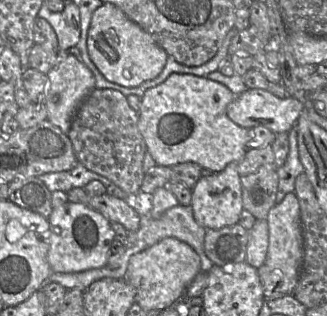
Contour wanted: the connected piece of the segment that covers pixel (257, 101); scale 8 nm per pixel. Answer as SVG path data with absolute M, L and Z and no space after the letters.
M248 88L227 106L228 117L244 128L264 126L274 133L289 132L304 104L294 97L278 98L268 90Z

